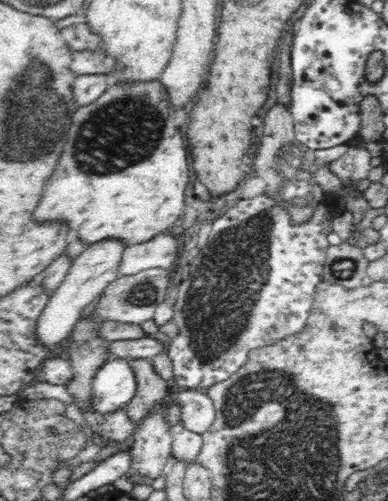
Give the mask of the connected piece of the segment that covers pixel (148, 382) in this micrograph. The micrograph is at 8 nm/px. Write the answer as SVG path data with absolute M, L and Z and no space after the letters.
M133 358L128 363L133 369L137 384L135 396L126 404L127 416L137 424L143 420L157 402L167 396L171 381L161 378L149 358Z

